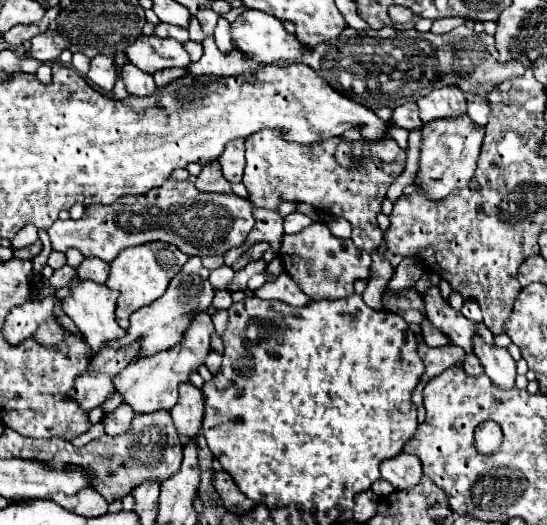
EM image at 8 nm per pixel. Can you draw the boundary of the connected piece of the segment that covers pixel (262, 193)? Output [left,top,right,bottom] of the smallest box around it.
[243,129,407,253]

